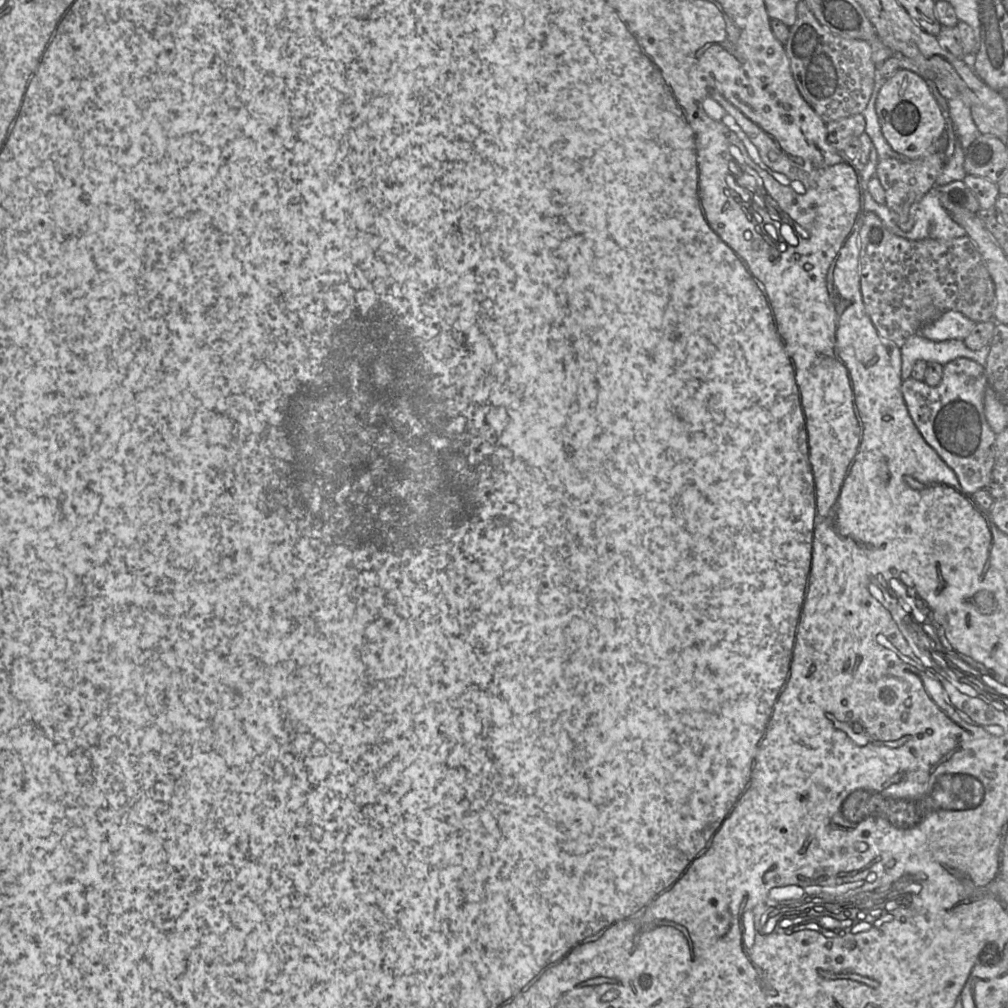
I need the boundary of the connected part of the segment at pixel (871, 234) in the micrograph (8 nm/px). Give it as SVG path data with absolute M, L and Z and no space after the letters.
M868 212L860 229L859 246L860 289L864 308L879 336L885 341L901 348L912 335L918 334L924 323L948 310L958 311L974 323L993 321L996 307L994 283L970 237L908 240L889 230L877 214Z

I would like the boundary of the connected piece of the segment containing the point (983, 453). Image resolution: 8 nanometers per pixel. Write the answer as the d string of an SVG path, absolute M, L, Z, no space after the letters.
M956 358L943 366L941 382L936 387L913 378L903 380L902 396L907 411L926 443L955 473L967 494L988 487L994 462L996 435L984 414L984 396L988 387L984 366Z

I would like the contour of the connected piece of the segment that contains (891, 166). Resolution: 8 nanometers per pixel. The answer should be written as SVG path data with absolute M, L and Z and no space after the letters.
M938 152L908 162L894 158L878 161L875 177L884 188L885 205L890 210L894 222L902 231L910 231L913 228L918 203L936 185L936 179L941 170L942 159Z

